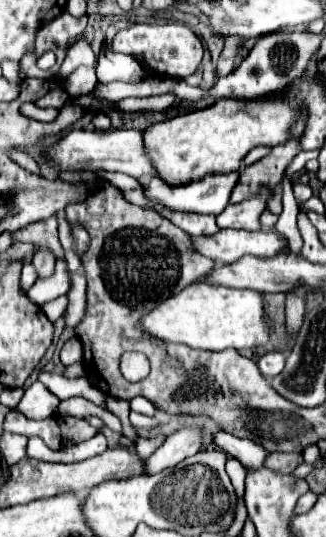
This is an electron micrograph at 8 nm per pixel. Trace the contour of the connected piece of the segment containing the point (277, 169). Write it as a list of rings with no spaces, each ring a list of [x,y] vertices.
[[[301,109],[295,115],[295,123],[289,131],[289,139],[281,145],[271,147],[271,153],[259,159],[257,163],[245,167],[241,171],[239,183],[235,185],[231,193],[231,203],[241,203],[243,199],[251,199],[255,191],[259,191],[261,183],[269,183],[273,189],[273,197],[267,203],[267,209],[275,215],[281,213],[281,193],[283,193],[283,181],[287,177],[287,167],[291,165],[293,157],[301,151],[299,139],[305,131],[305,111]]]

